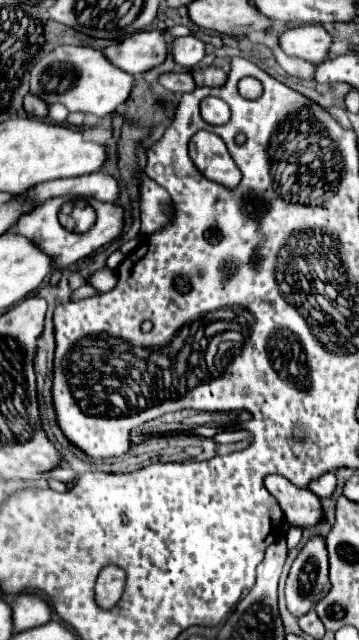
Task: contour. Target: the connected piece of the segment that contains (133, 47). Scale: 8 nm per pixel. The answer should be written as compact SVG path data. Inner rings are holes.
M143 30L125 38L119 44L111 44L103 54L123 72L143 74L165 62L169 50L161 30Z

